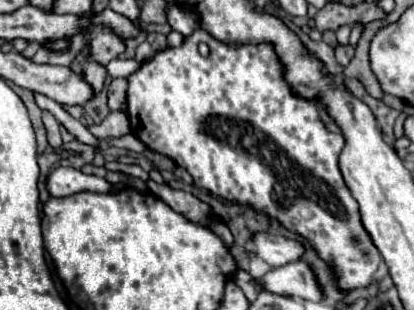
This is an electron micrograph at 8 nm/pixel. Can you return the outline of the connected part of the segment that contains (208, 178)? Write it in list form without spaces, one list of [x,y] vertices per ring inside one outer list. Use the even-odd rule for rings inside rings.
[[[196,30],[192,36],[188,36],[182,46],[178,48],[166,48],[166,50],[160,50],[152,60],[144,62],[140,66],[140,70],[136,70],[132,76],[128,76],[128,118],[130,118],[130,126],[132,126],[132,134],[136,134],[148,148],[172,158],[178,166],[186,168],[188,174],[194,178],[194,186],[200,186],[200,188],[206,188],[210,190],[212,194],[218,194],[230,202],[238,202],[238,204],[252,204],[256,210],[260,212],[266,212],[268,216],[276,218],[278,222],[282,222],[288,230],[292,232],[298,232],[300,236],[304,236],[306,240],[310,240],[314,244],[314,248],[318,250],[318,254],[330,262],[336,272],[338,272],[338,286],[344,288],[344,290],[356,290],[356,288],[364,288],[372,282],[372,274],[376,272],[378,264],[382,262],[380,258],[380,252],[376,250],[376,246],[372,244],[372,238],[368,238],[368,232],[364,230],[362,226],[362,220],[360,220],[360,212],[358,212],[358,202],[352,198],[348,186],[344,184],[342,180],[342,174],[340,174],[340,168],[338,168],[338,154],[340,150],[344,148],[344,136],[342,134],[330,134],[326,130],[326,126],[322,124],[322,120],[318,118],[318,102],[316,100],[304,100],[300,96],[294,96],[290,92],[290,86],[284,82],[282,78],[282,66],[280,62],[276,60],[276,54],[272,50],[270,44],[260,44],[260,46],[230,46],[230,44],[222,44],[218,42],[216,38],[212,38],[208,32],[204,30]],[[200,42],[206,42],[210,46],[210,56],[204,58],[200,52],[198,52],[198,44]],[[286,156],[288,160],[292,162],[294,168],[302,170],[304,174],[308,176],[314,176],[314,178],[320,178],[324,182],[286,182]]]

